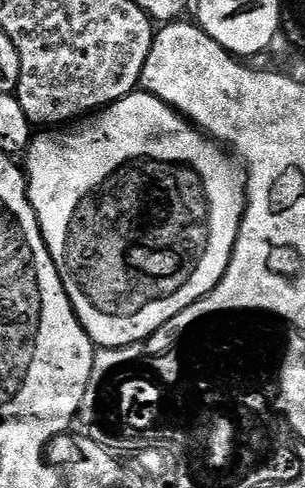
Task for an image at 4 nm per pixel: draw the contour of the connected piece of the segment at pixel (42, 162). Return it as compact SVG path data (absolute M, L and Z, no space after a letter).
M144 92L128 94L76 124L69 124L64 128L45 128L32 135L27 153L24 155L25 162L23 161L23 173L29 188L29 202L37 213L37 223L41 225L45 247L49 249L49 255L52 256L55 268L63 280L65 295L71 300L73 311L76 312L87 336L93 341L94 347L118 350L121 346L144 343L145 339L151 336L151 332L155 332L155 328L159 328L167 320L171 320L171 316L195 304L217 287L229 267L247 201L242 179L241 182L237 179L237 170L233 167L234 159L224 152L226 153L214 139L208 134L201 133L173 107L155 95Z

